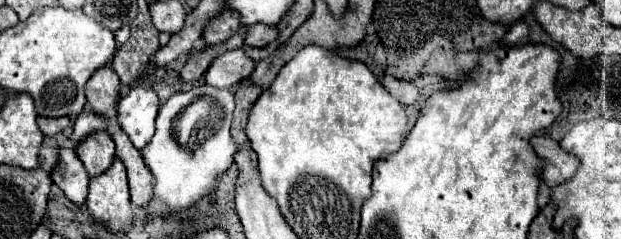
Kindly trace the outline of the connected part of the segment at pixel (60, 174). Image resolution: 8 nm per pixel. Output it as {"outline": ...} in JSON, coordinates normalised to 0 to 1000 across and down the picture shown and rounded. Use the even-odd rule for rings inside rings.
{"outline":[[[110,619],[97,628],[97,669],[84,711],[84,753],[106,812],[106,828],[122,862],[132,862],[138,845],[145,736],[138,728],[138,703],[132,695],[119,628],[110,628]]]}

